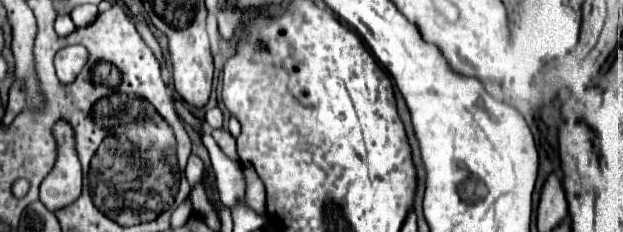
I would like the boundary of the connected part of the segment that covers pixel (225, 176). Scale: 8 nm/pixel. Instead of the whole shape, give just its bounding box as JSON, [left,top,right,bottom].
[202,130,244,206]

